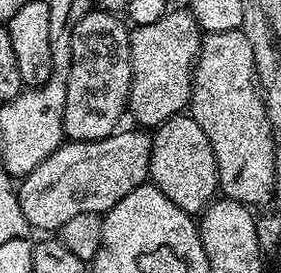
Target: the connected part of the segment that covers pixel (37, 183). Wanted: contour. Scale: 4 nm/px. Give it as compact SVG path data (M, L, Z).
M132 129L133 131L118 130L108 135L106 139L96 139L79 143L76 141L62 142L55 153L47 156L34 169L31 174L24 176L16 188L17 200L21 206L21 212L25 220L29 222L34 232L57 233L71 217L79 217L79 213L95 213L104 216L116 203L123 201L131 189L142 187L149 179L149 162L151 161L151 149L153 140L150 132L145 129Z

